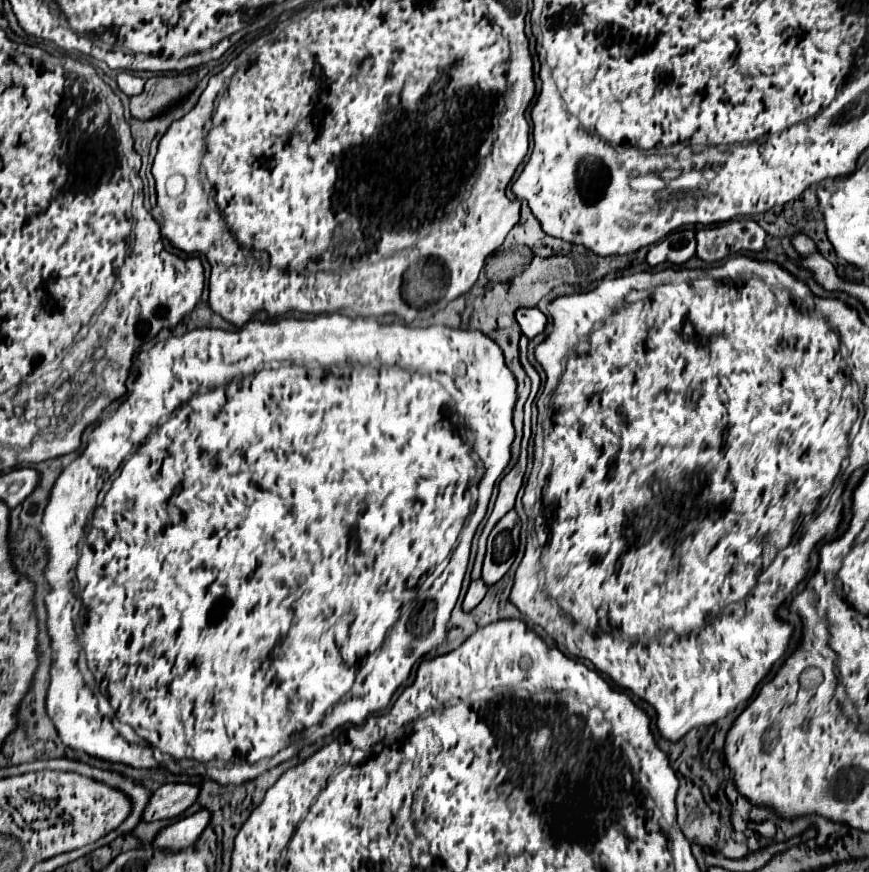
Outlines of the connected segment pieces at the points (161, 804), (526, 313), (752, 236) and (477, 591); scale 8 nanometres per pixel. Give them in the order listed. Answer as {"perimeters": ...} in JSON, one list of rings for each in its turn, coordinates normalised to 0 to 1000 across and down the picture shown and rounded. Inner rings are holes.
{"perimeters":[[[[192,898],[174,912],[165,928],[162,942],[171,944],[181,939],[199,939],[208,935],[217,923],[222,923],[222,916],[227,916],[227,900]]],[[[616,352],[613,354],[595,354],[595,368],[602,377],[602,384],[606,384],[609,389],[625,382],[625,377],[629,373],[629,364]]],[[[864,251],[839,253],[825,260],[807,263],[802,265],[800,274],[802,274],[802,295],[811,302],[830,299],[832,295],[850,290],[850,288],[873,290],[880,286],[880,265]],[[818,279],[827,281],[823,292],[814,288],[814,281]]],[[[554,664],[542,666],[540,678],[537,678],[537,682],[535,682],[535,689],[533,689],[533,701],[540,703],[542,698],[547,698],[547,696],[556,689],[558,680],[560,680],[560,671],[558,671]]]]}

